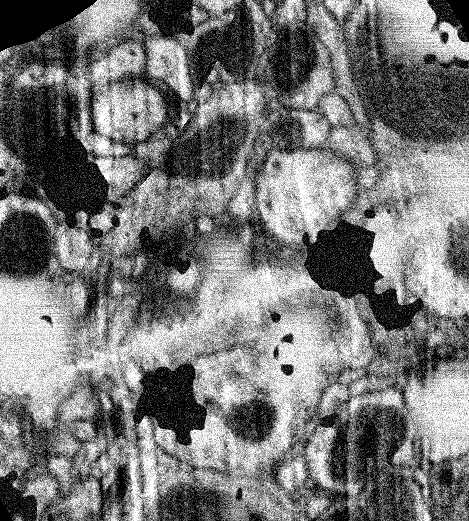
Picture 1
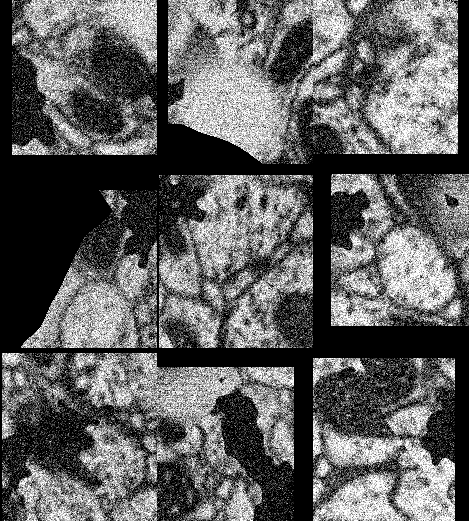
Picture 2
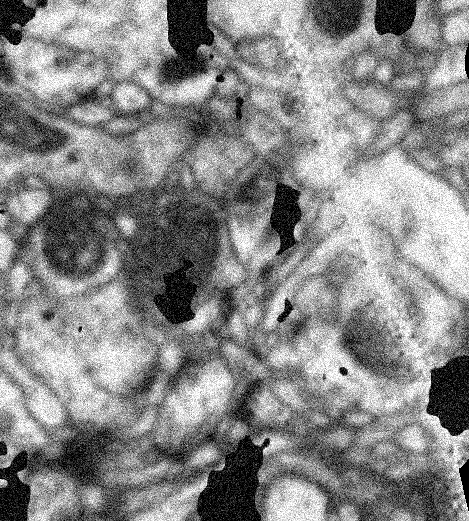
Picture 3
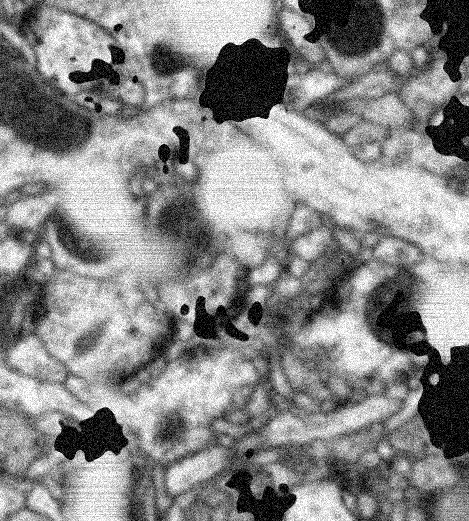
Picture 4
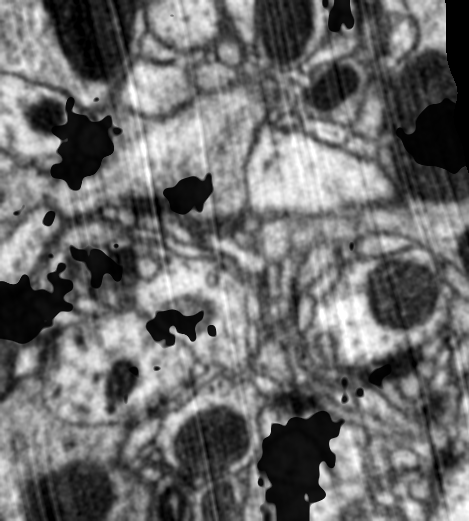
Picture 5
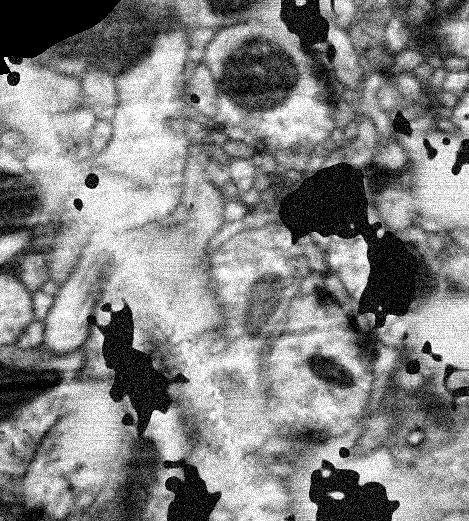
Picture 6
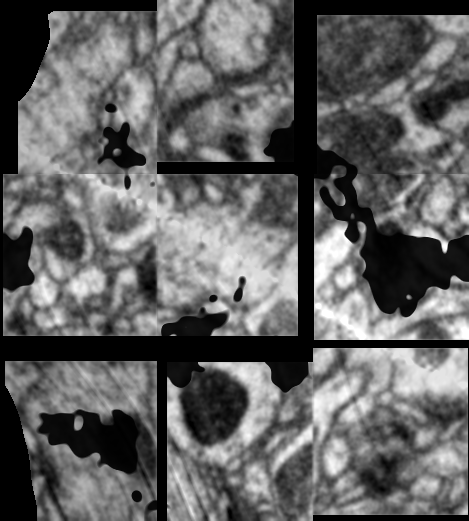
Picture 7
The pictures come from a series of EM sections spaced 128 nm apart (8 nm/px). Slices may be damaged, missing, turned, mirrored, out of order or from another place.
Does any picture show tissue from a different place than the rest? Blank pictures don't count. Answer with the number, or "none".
2

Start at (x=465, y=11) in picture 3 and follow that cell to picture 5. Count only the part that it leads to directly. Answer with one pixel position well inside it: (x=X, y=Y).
(x=401, y=38)

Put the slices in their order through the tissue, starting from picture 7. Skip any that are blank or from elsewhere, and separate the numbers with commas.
7, 1, 5, 6, 4, 3

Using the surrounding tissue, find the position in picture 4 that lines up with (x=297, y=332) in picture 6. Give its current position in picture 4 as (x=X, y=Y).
(x=140, y=309)

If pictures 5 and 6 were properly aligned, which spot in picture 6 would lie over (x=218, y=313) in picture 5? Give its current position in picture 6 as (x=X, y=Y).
(x=262, y=251)

